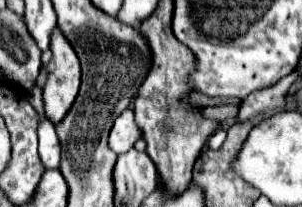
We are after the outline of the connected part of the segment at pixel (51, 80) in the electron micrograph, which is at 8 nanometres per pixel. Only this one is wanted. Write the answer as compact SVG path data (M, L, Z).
M59 29L53 31L51 39L53 57L47 63L47 83L43 89L43 105L45 115L53 125L59 125L63 117L69 113L81 85L81 69L79 59L73 47L67 43Z

